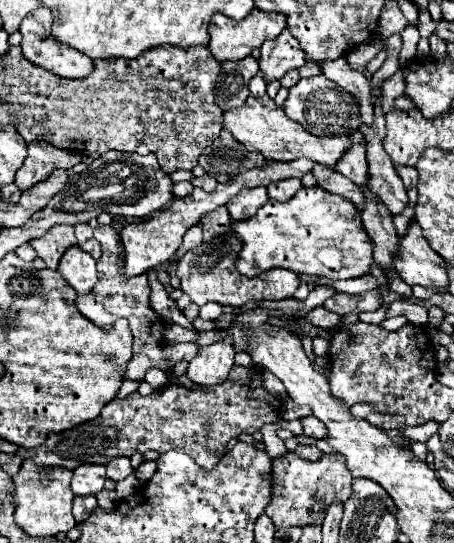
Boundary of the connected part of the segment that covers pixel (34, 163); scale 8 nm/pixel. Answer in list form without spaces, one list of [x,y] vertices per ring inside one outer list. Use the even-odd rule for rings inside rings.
[[[28,144],[28,158],[24,160],[22,168],[16,172],[16,182],[20,192],[26,192],[34,184],[46,180],[56,168],[70,170],[80,162],[80,154],[72,154],[68,150],[54,148],[50,144]]]

